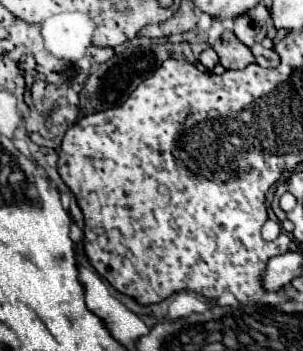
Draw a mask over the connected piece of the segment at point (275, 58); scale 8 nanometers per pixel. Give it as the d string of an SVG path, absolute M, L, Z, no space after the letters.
M255 45L255 47L251 47L251 51L257 59L257 65L261 65L261 67L277 67L279 65L279 55L273 49L265 49L263 45Z

